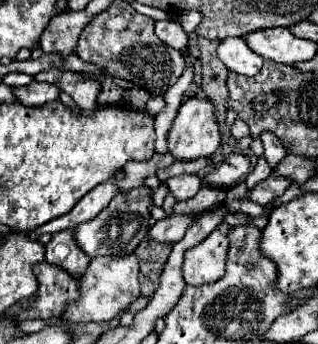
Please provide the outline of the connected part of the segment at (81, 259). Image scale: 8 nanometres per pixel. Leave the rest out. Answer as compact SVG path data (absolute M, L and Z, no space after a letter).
M63 230L53 234L51 242L45 246L45 260L65 268L75 278L83 276L91 262L91 258L87 258L87 254L79 250L79 244L75 244L73 230Z

